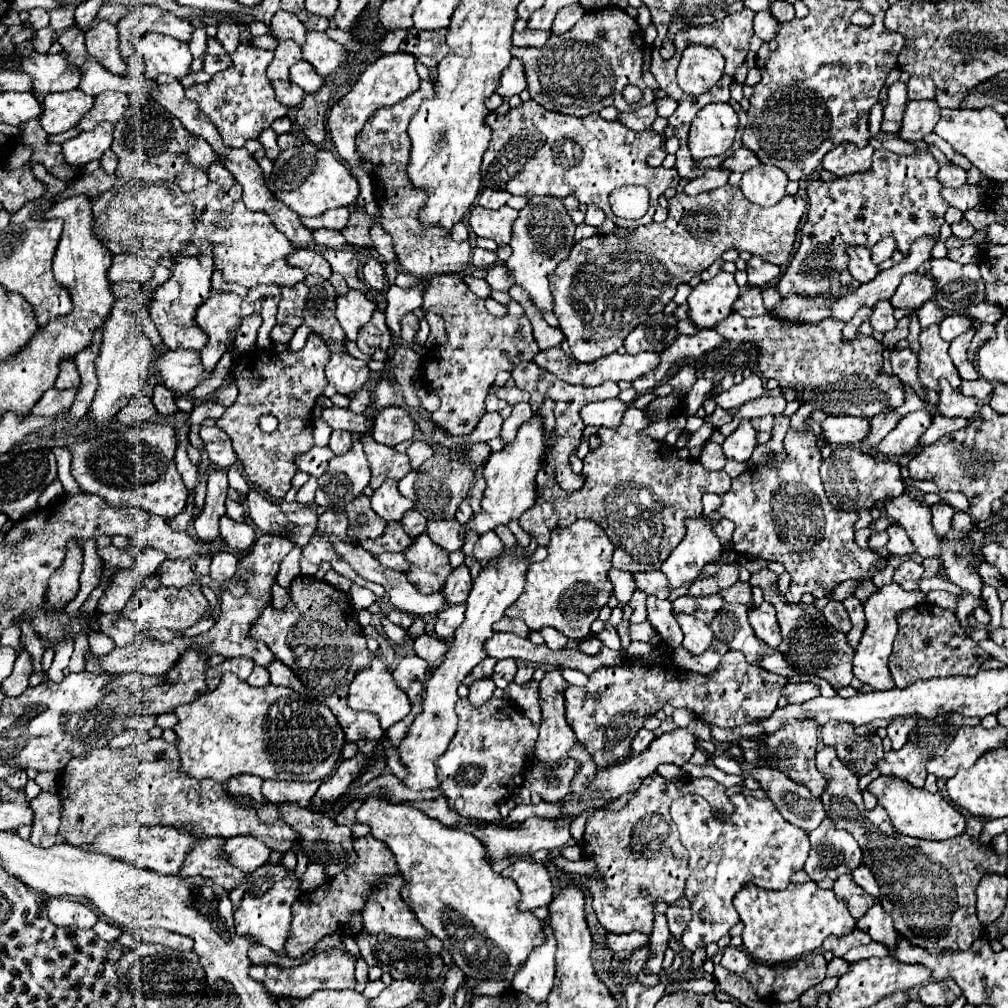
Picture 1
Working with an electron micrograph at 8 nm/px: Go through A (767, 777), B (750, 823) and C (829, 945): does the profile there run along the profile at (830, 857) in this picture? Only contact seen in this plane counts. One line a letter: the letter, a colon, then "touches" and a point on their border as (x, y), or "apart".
A: touches (818, 824)
B: touches (808, 850)
C: apart

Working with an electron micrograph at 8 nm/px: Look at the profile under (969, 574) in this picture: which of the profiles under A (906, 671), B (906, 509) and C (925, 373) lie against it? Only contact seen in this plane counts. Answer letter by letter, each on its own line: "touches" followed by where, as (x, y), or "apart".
A: touches (960, 624)
B: touches (939, 547)
C: apart

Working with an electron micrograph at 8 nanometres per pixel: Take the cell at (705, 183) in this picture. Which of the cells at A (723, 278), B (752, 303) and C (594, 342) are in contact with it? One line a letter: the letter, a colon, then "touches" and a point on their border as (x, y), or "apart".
A: apart
B: apart
C: touches (705, 191)

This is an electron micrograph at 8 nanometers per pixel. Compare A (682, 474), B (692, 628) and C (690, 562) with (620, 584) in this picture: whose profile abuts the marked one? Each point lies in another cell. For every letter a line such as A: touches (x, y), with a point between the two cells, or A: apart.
A: touches (622, 570)
B: apart
C: apart

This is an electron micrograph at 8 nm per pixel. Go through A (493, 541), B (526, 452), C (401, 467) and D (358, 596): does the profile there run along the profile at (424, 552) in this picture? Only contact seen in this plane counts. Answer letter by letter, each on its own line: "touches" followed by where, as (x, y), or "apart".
A: apart
B: apart
C: apart
D: apart

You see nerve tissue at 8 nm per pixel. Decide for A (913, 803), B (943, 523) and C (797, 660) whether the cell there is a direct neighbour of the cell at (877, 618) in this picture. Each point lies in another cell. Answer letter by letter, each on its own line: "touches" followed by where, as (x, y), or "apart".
A: apart
B: apart
C: touches (851, 667)

